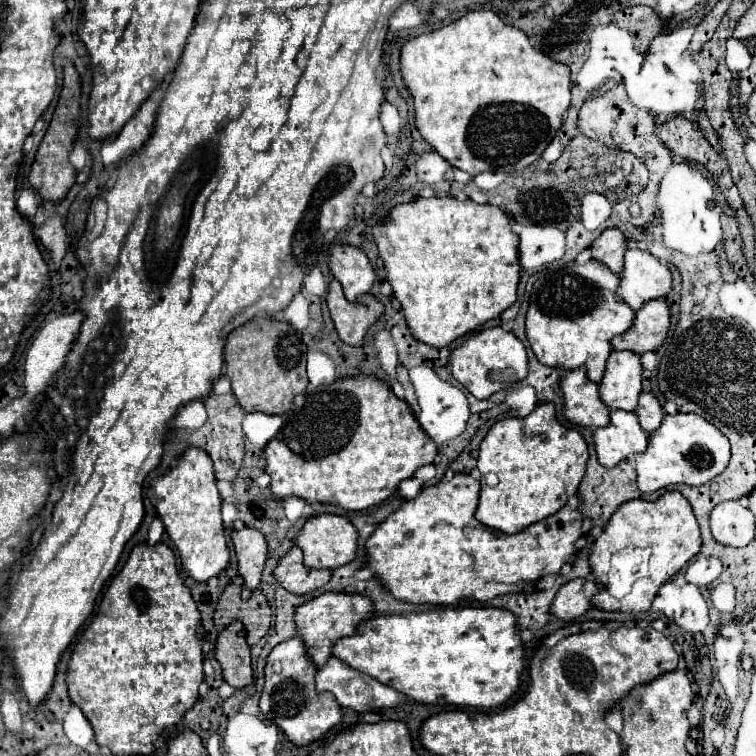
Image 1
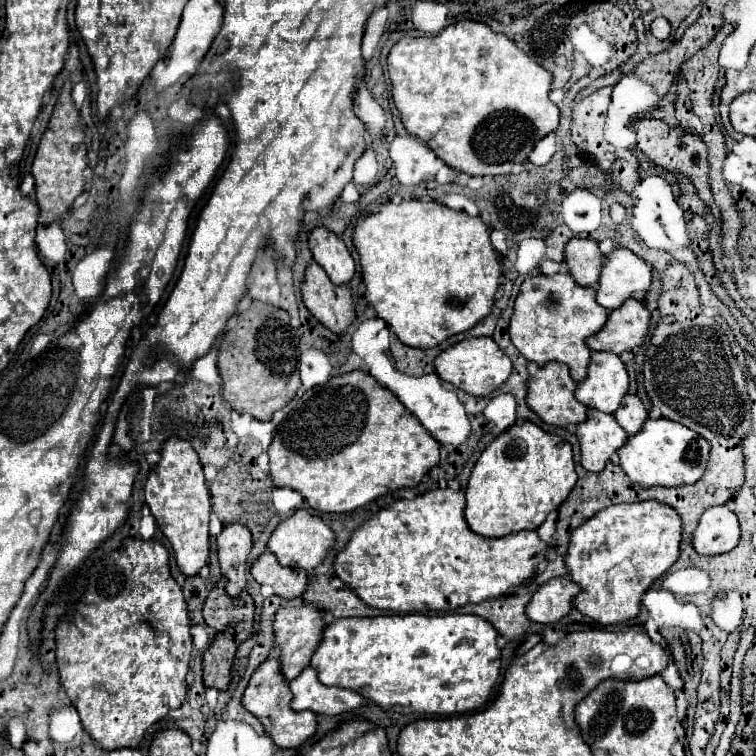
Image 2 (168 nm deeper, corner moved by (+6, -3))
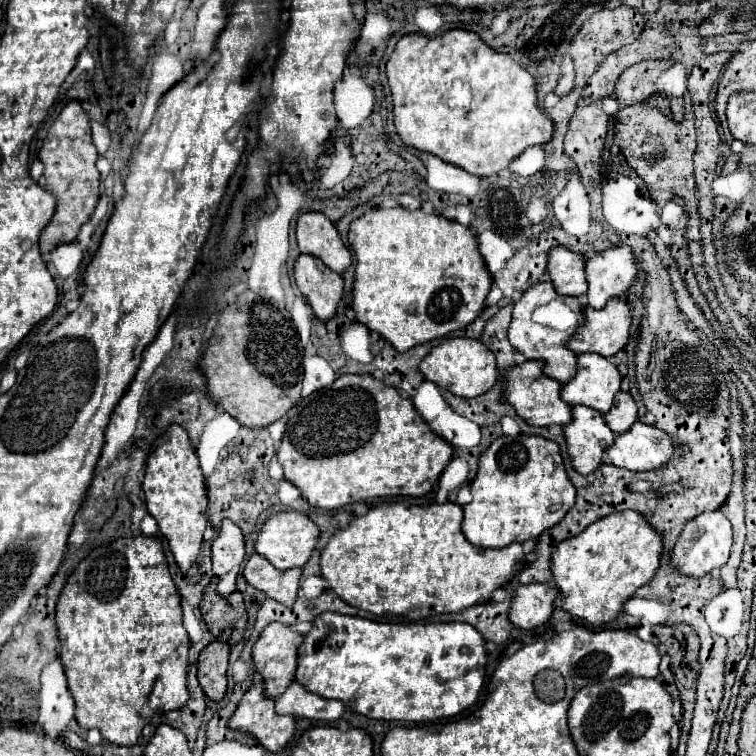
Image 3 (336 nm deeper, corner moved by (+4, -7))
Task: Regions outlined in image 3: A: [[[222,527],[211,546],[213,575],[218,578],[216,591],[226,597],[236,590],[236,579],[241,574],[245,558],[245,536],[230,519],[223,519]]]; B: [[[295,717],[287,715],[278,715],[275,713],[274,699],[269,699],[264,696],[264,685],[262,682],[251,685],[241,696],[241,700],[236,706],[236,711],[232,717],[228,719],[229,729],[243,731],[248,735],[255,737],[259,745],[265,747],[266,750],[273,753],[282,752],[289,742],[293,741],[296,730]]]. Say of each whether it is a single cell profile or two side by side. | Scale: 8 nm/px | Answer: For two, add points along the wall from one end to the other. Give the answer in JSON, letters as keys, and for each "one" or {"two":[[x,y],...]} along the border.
{"A":"one","B":"one"}

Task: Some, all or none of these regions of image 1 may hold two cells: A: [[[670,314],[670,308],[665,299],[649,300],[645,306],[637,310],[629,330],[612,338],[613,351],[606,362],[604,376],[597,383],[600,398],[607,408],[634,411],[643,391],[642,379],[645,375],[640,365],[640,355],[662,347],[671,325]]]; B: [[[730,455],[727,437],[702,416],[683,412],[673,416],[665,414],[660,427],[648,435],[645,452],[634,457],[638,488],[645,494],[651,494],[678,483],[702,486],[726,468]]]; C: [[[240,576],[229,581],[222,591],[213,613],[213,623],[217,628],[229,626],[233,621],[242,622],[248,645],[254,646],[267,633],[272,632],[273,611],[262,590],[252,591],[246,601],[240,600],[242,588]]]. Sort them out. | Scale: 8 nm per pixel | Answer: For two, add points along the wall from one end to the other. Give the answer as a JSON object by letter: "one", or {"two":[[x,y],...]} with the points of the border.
{"A":{"two":[[613,350],[629,350],[639,355]]},"B":"one","C":"one"}

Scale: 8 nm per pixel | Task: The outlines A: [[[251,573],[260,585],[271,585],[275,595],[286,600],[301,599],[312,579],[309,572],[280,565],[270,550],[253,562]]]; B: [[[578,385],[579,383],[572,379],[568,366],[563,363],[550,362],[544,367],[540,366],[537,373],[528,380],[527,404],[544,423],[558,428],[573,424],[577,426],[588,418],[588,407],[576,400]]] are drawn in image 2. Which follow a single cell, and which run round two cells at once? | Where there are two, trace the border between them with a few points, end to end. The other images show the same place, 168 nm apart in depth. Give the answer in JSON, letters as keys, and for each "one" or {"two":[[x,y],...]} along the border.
{"A":"one","B":"one"}

